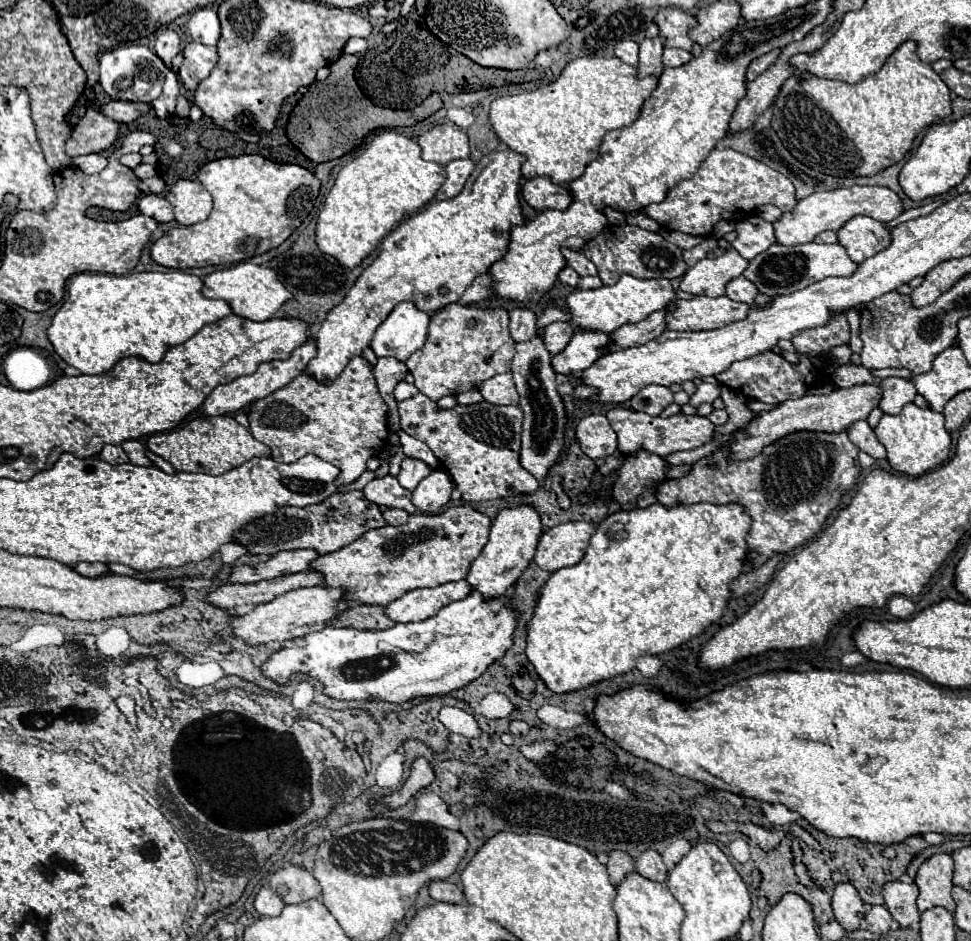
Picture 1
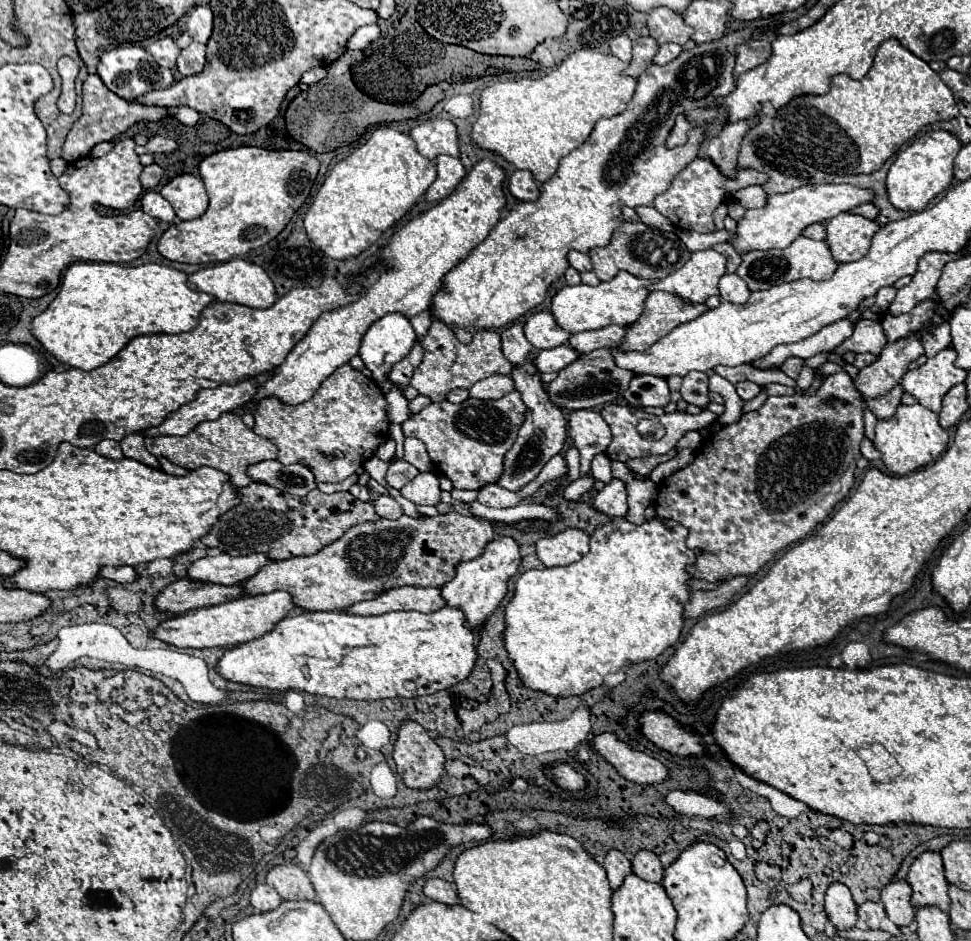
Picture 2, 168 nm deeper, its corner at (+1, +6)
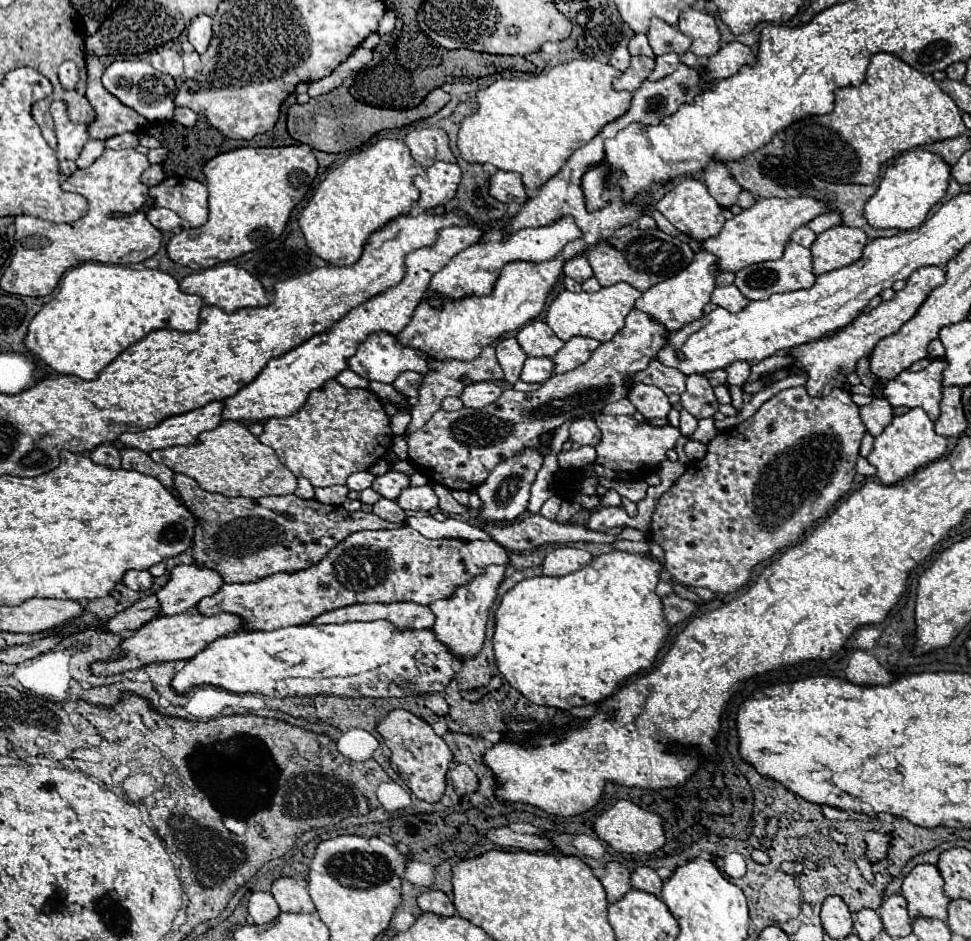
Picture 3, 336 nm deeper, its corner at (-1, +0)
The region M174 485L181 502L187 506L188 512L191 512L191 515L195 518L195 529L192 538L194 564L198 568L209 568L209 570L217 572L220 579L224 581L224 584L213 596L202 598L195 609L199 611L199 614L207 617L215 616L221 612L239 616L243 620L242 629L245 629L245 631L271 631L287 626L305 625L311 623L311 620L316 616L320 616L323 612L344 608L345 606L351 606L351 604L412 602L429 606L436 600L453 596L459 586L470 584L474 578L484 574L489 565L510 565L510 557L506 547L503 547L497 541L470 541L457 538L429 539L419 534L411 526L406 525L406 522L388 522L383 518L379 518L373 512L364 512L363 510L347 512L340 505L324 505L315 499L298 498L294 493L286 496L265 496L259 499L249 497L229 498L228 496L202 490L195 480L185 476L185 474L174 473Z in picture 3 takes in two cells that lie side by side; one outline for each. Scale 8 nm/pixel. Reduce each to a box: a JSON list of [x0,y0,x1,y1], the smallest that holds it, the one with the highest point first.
[[174,473,406,584],[195,525,510,631]]

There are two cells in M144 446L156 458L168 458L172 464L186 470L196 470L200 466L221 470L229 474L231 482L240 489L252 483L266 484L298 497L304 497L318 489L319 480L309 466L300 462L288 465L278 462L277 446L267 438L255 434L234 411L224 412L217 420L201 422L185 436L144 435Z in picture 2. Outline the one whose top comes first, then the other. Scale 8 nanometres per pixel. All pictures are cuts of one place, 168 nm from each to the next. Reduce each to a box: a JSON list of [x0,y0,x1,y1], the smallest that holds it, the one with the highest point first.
[[144,412,278,489],[245,460,319,497]]

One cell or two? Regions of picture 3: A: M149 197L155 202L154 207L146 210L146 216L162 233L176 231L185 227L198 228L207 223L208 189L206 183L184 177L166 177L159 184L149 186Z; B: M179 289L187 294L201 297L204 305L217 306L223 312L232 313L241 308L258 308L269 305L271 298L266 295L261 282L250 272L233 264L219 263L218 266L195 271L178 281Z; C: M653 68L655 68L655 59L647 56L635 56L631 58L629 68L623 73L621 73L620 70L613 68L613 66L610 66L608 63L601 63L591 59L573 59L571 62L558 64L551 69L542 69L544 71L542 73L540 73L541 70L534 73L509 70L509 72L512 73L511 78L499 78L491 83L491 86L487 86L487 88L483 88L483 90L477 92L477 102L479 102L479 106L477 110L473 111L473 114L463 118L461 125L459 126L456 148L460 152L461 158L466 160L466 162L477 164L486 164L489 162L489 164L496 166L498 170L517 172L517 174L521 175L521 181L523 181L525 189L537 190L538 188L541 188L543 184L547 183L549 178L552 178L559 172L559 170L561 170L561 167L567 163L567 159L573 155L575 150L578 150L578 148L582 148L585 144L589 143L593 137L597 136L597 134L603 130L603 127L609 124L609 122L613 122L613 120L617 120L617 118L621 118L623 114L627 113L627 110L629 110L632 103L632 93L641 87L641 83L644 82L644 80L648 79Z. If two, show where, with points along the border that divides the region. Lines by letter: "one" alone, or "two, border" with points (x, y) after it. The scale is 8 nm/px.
A: two, border (154, 207), (159, 206), (171, 209), (183, 225)
B: one
C: two, border (622, 73), (612, 81), (611, 85), (619, 91), (626, 90), (631, 93)

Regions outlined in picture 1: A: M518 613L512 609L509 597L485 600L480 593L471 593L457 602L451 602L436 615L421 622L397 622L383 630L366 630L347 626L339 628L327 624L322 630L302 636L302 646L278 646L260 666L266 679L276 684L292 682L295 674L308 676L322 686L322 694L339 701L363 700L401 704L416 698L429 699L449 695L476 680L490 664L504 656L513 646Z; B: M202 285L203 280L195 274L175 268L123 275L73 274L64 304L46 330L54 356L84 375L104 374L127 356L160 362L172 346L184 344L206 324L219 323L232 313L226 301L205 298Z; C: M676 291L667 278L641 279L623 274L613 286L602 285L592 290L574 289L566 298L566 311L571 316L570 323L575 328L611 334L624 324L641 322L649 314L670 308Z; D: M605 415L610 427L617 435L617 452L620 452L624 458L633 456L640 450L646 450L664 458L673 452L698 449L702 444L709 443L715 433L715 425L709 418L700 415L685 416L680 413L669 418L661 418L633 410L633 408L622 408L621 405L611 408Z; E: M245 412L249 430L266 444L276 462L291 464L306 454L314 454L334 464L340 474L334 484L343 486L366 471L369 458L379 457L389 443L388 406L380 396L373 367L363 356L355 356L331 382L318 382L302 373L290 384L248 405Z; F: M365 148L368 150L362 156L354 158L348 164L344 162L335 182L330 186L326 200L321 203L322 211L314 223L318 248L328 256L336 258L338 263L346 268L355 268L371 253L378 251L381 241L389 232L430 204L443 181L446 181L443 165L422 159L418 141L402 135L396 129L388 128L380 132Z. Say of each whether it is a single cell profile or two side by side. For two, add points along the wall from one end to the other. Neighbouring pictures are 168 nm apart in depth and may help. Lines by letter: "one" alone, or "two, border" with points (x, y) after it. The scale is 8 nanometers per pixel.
A: one
B: one
C: one
D: one
E: one
F: one

